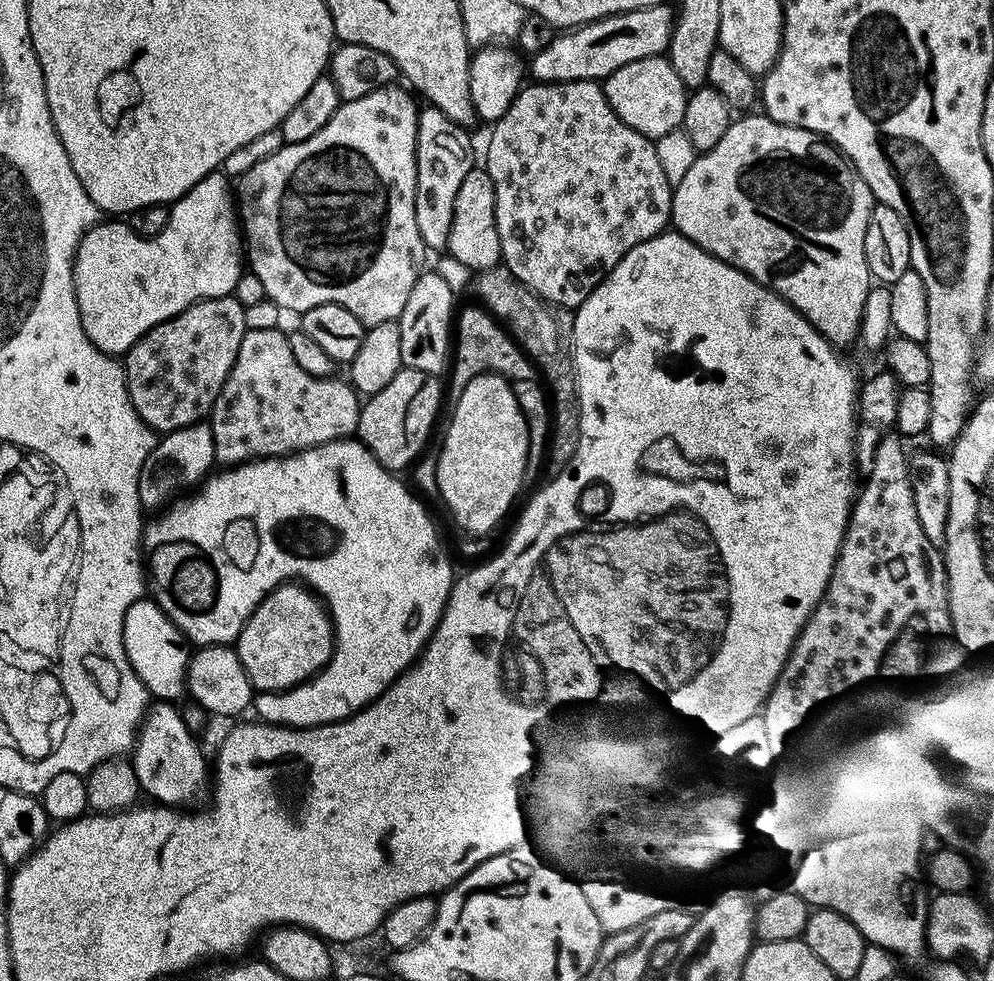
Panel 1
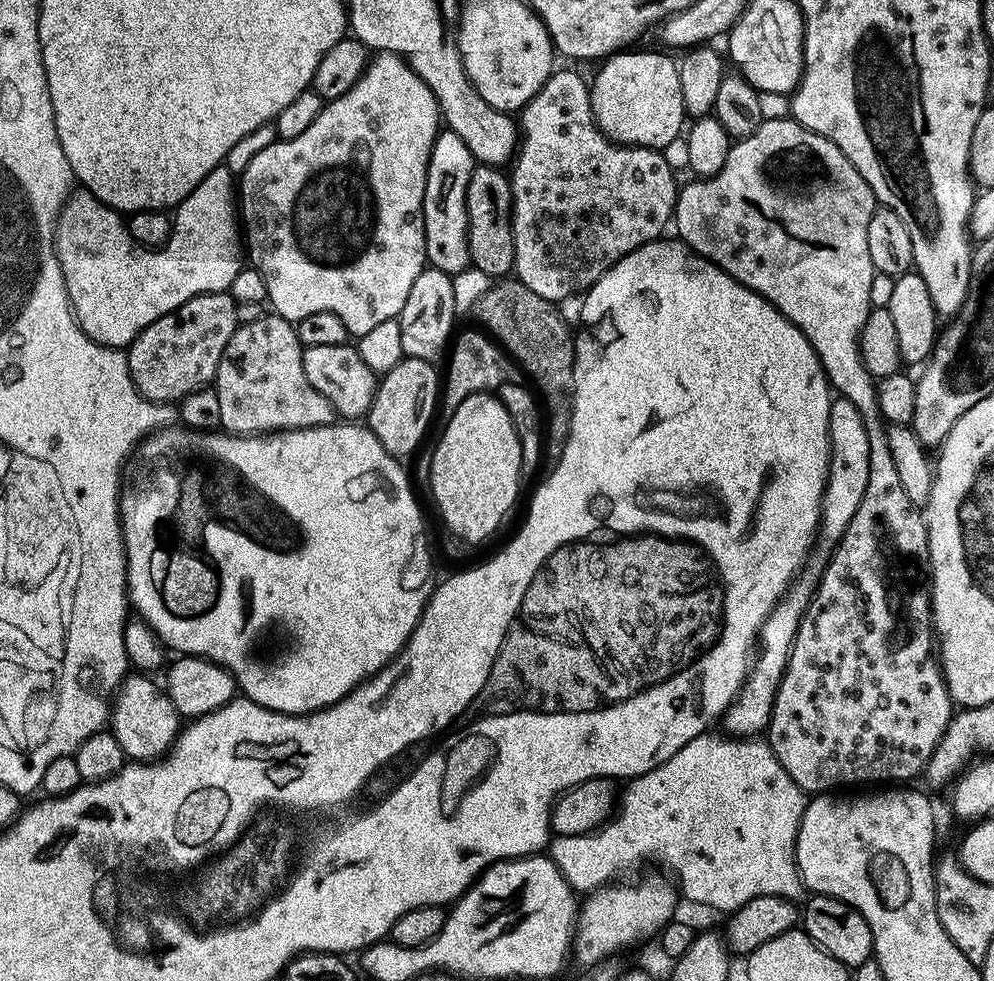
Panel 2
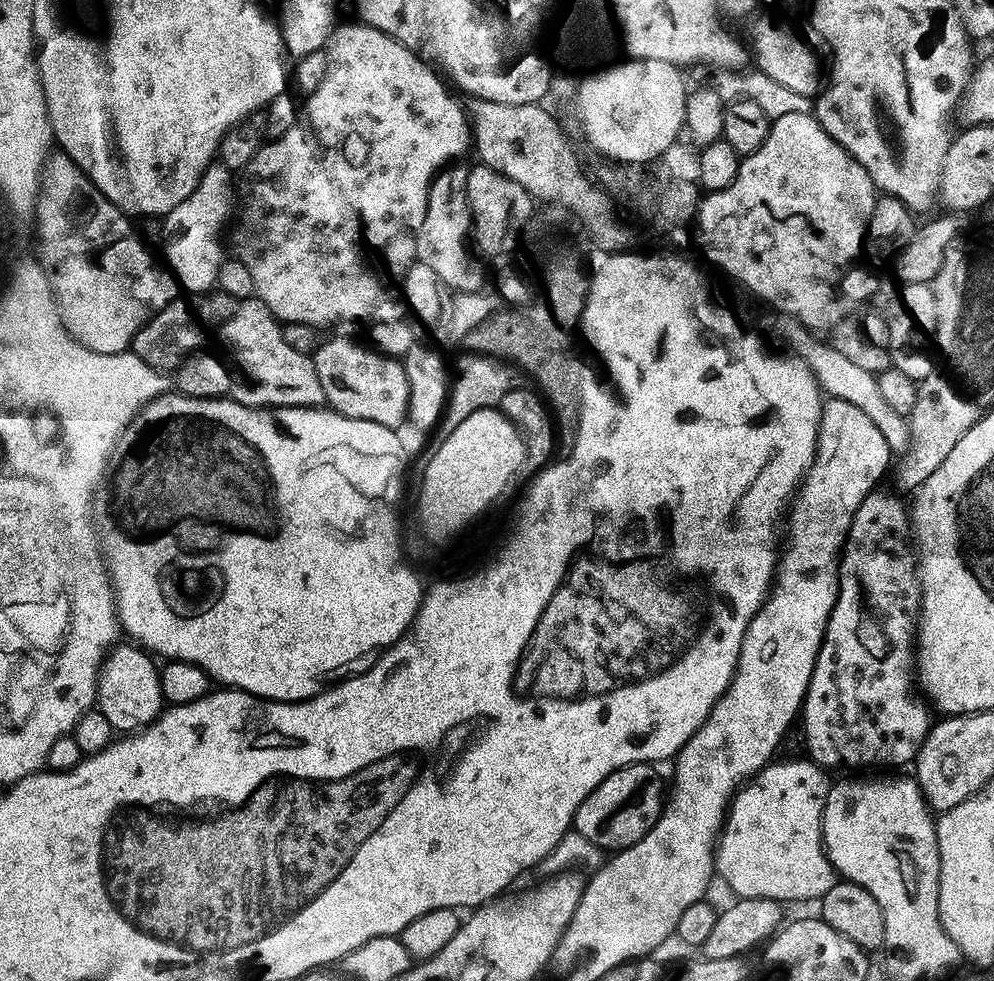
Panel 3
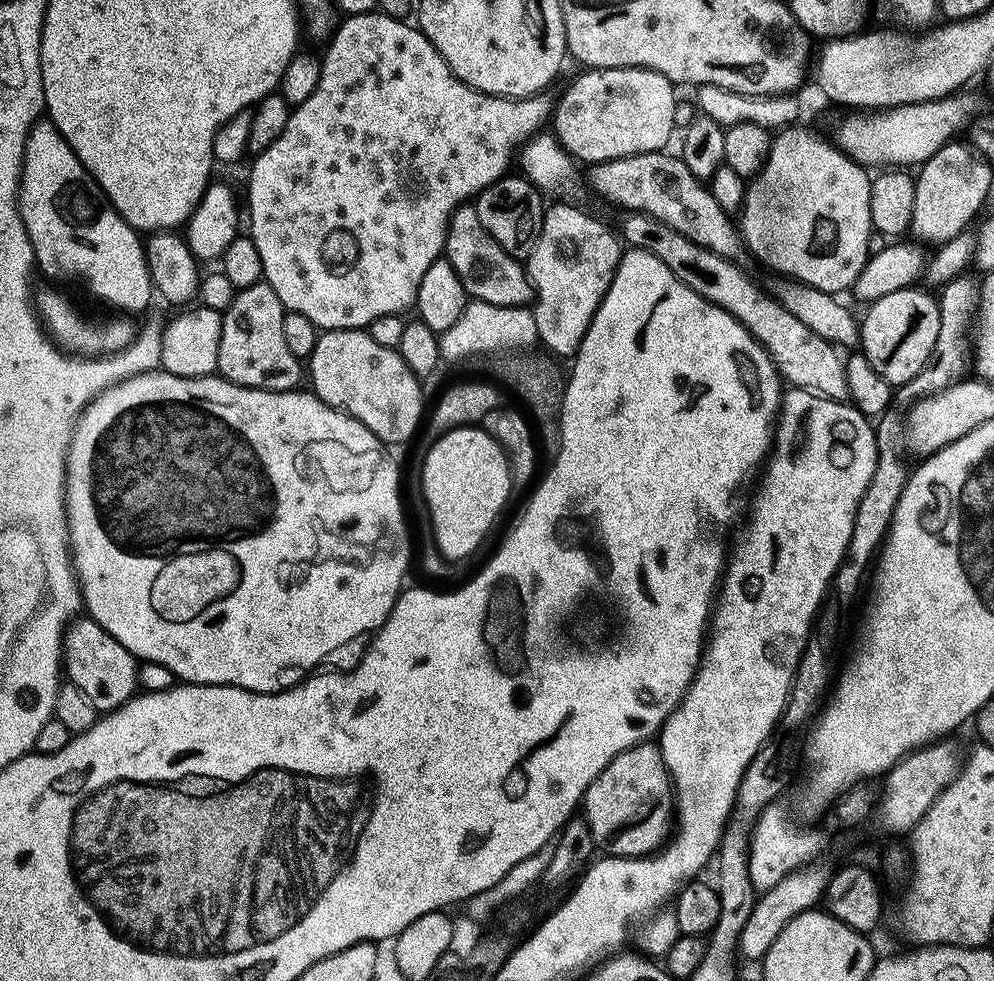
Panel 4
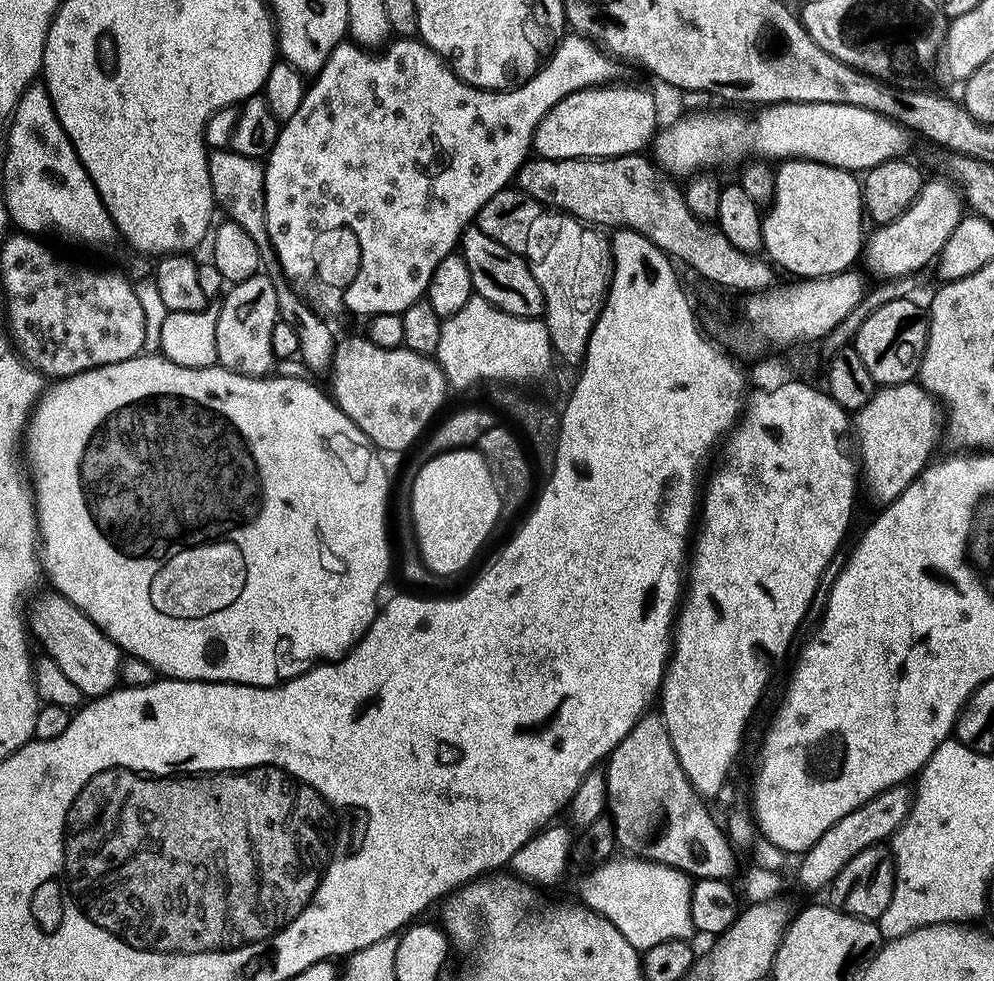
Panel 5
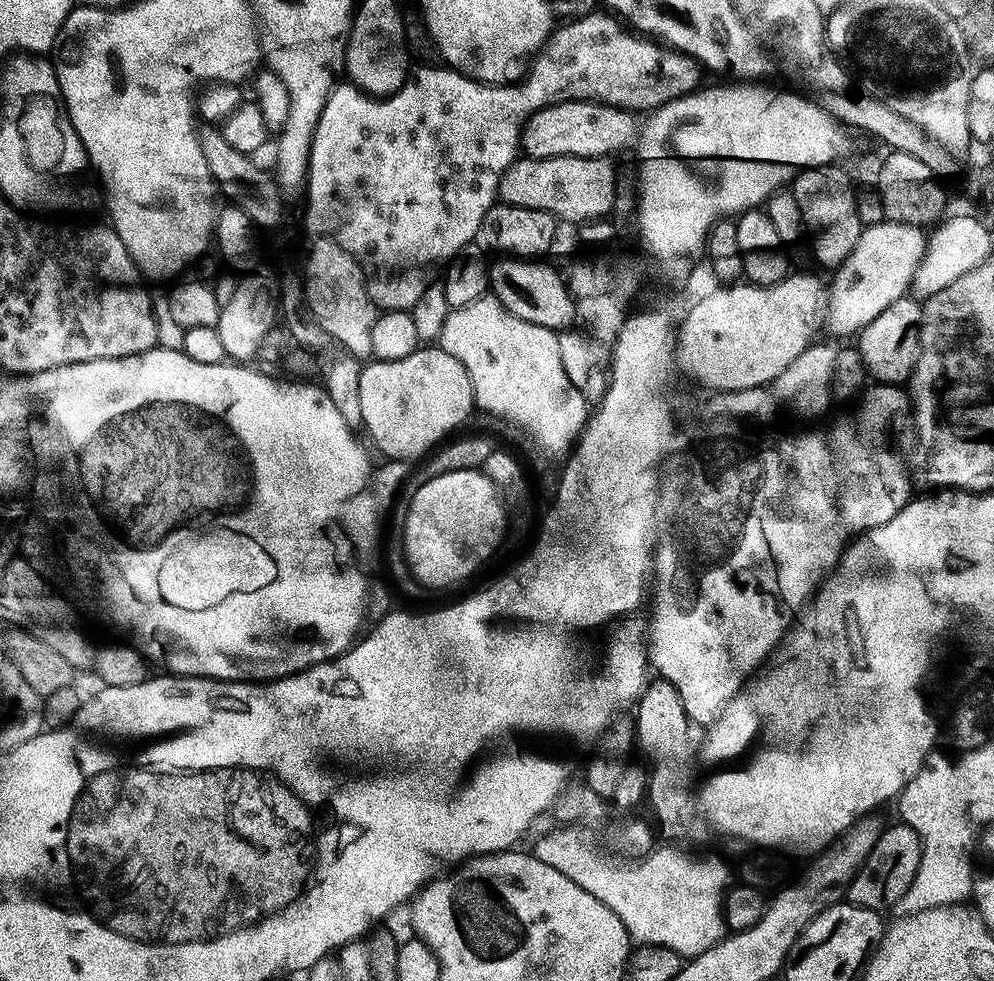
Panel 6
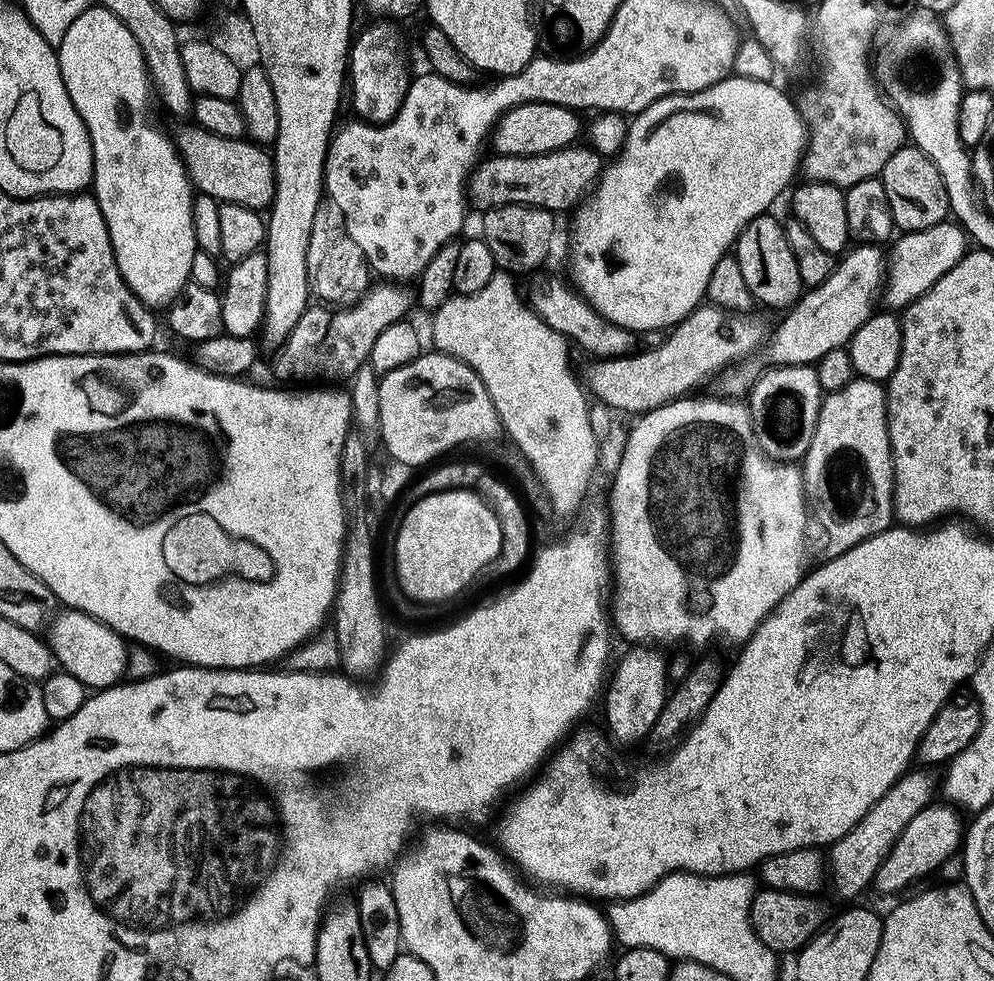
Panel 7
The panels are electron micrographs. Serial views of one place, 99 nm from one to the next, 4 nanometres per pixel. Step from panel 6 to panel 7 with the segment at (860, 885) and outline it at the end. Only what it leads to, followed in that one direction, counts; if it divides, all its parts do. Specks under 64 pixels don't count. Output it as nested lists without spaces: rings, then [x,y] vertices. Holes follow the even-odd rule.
[[[933,803],[922,809],[902,830],[902,834],[894,842],[890,854],[882,862],[882,866],[876,871],[874,888],[880,892],[900,892],[907,884],[928,876],[939,864],[944,864],[952,855],[957,855],[962,844],[962,824],[960,828],[960,816],[947,803]]]

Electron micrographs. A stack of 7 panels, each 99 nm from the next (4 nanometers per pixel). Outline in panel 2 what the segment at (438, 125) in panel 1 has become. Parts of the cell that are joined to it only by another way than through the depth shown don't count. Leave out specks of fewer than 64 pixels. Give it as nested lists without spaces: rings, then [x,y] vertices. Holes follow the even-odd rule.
[[[441,130],[436,135],[426,170],[423,240],[426,242],[427,263],[449,274],[461,272],[470,264],[466,186],[470,182],[470,174],[476,169],[477,163],[478,161],[470,154],[466,142],[462,142],[458,134]]]

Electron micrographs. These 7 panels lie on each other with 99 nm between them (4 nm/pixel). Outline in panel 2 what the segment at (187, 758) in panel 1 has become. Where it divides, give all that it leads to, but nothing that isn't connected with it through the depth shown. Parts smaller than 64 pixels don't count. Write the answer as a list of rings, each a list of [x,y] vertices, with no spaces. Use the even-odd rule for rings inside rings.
[[[129,674],[112,701],[110,731],[129,761],[156,762],[175,744],[182,731],[182,718],[157,681],[155,684],[144,674]]]

